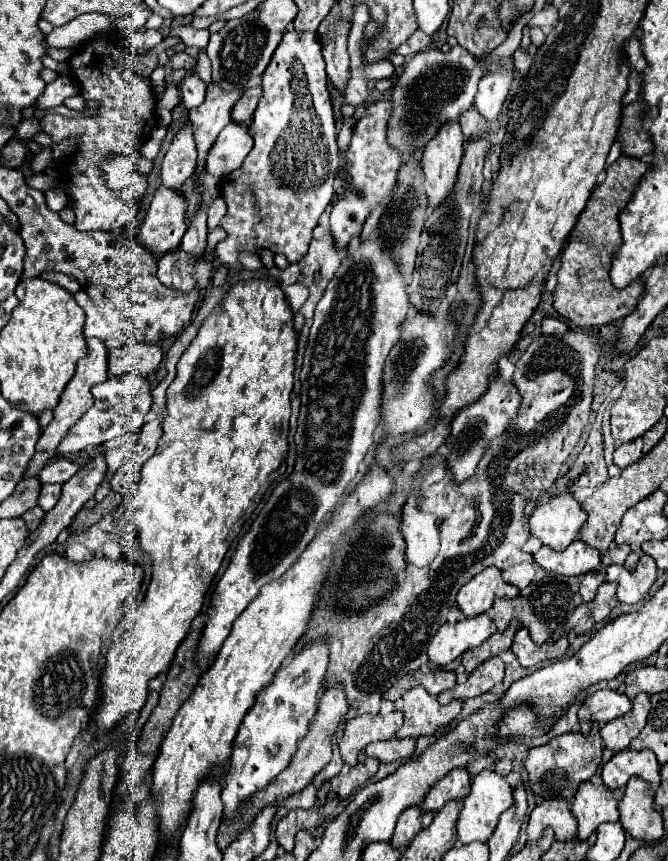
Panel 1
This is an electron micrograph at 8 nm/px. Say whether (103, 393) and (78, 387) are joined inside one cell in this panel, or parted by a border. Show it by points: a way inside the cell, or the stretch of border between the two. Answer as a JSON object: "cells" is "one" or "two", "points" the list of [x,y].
{"cells":"two","points":[[54,459],[56,449],[59,447],[61,440],[94,404],[93,386],[106,382],[111,376]]}

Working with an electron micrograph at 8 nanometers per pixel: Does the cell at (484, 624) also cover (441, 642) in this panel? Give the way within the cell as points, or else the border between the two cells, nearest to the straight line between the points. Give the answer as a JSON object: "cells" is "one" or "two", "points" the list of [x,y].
{"cells":"one","points":[[473,637]]}

